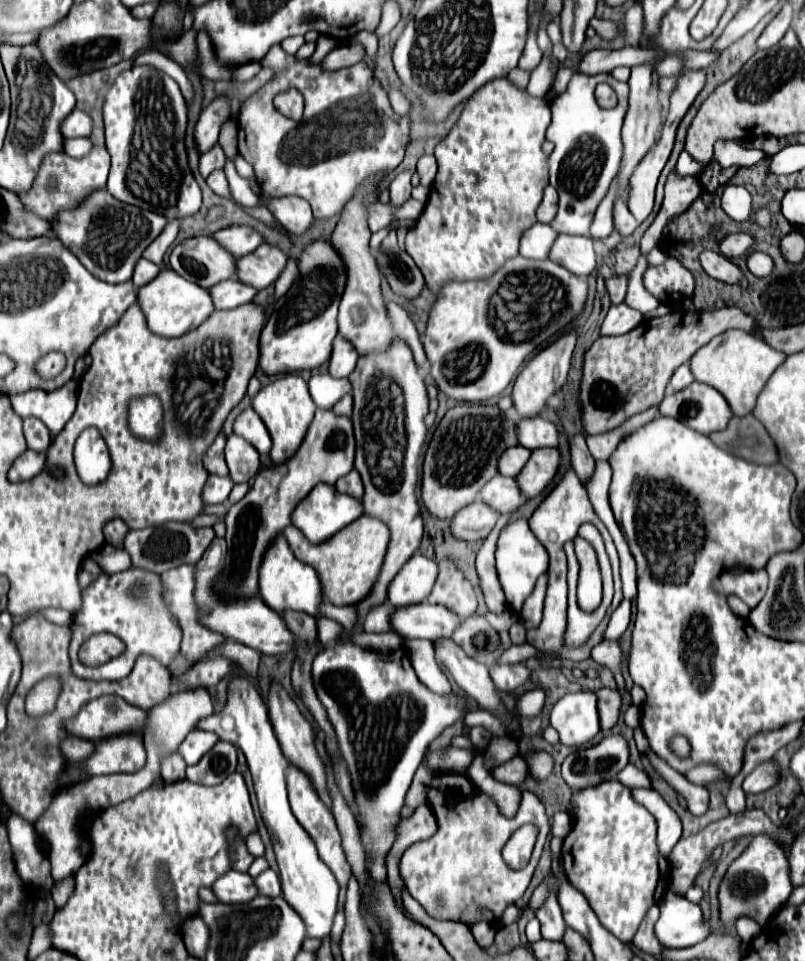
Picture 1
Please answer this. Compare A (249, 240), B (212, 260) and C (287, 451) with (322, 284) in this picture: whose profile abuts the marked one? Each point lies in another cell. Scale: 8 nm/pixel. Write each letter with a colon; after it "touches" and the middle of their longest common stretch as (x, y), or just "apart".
A: apart
B: apart
C: touches (287, 373)

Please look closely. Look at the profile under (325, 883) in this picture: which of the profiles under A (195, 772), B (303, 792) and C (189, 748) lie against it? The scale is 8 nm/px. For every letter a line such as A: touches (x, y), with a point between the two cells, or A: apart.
A: touches (229, 742)
B: touches (306, 831)
C: touches (208, 730)

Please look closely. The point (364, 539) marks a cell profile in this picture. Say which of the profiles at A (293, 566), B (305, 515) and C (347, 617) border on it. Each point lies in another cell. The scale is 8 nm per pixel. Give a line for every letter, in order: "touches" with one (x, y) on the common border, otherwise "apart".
A: touches (305, 563)
B: touches (328, 537)
C: touches (337, 604)

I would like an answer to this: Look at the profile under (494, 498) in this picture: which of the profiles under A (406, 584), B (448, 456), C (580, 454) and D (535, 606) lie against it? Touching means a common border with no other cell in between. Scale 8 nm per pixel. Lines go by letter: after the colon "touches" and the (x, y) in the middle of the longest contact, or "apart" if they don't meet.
A: apart
B: touches (484, 484)
C: apart
D: apart

